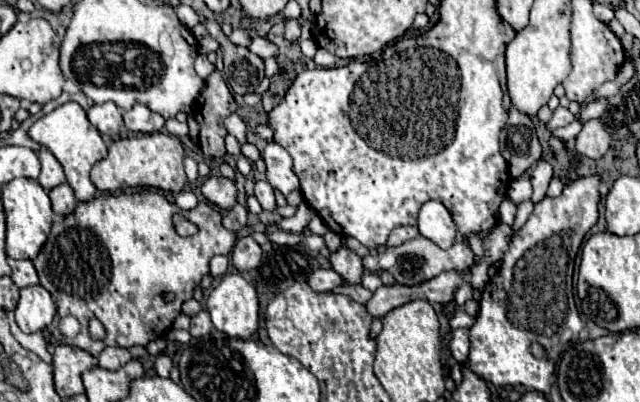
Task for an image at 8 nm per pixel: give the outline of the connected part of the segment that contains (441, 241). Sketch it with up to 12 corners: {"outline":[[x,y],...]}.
{"outline":[[438,200],[418,214],[418,230],[440,248],[456,240],[456,224]]}

